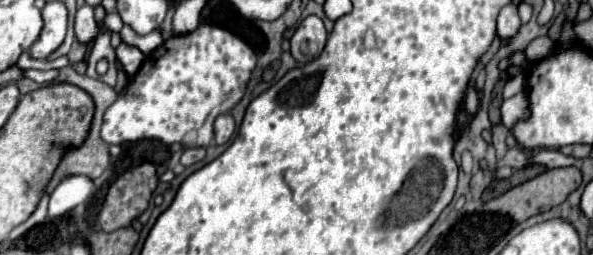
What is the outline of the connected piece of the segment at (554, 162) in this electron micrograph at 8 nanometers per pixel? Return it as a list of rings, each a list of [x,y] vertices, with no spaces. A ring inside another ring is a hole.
[[[539,150],[537,154],[531,154],[527,164],[545,164],[547,168],[561,168],[575,164],[577,159],[563,156],[561,152],[555,150]]]

